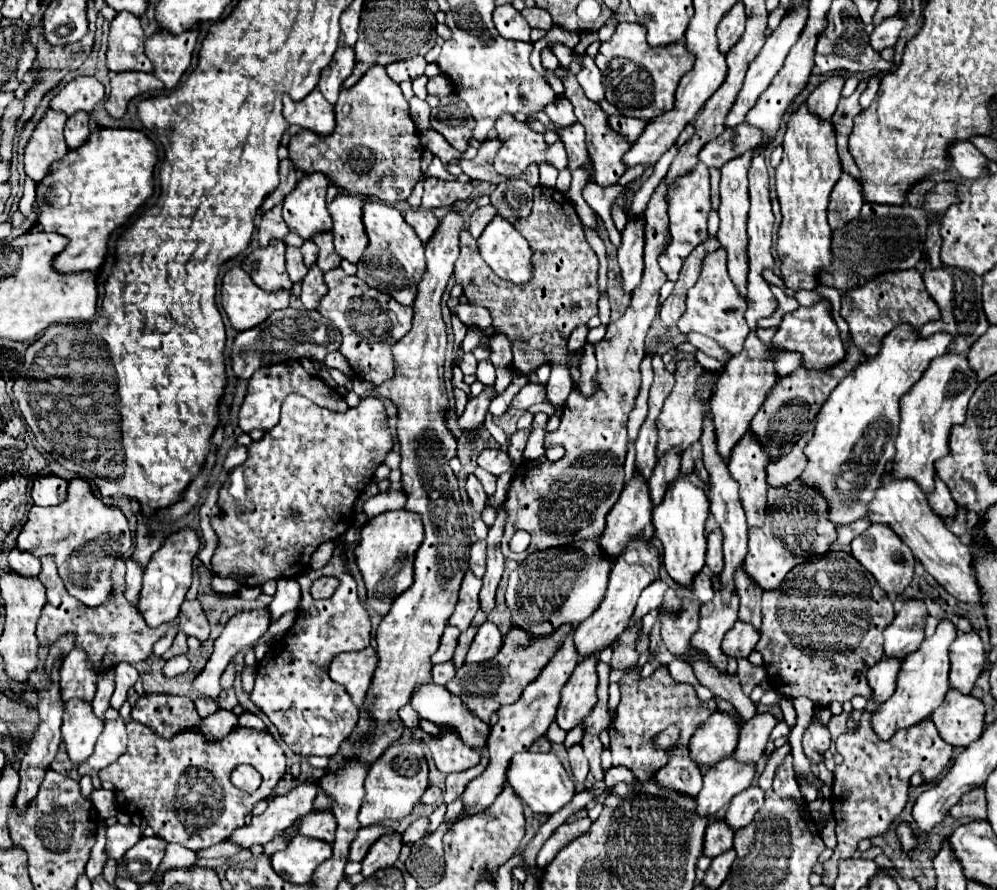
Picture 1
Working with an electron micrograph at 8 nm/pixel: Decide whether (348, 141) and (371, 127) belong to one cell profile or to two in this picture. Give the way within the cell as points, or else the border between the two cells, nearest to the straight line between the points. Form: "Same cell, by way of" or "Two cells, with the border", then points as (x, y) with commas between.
Same cell, by way of (359, 133)

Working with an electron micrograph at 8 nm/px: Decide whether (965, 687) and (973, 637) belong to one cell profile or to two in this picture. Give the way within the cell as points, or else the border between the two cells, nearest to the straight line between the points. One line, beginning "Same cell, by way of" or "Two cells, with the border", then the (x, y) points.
Same cell, by way of (965, 662)

